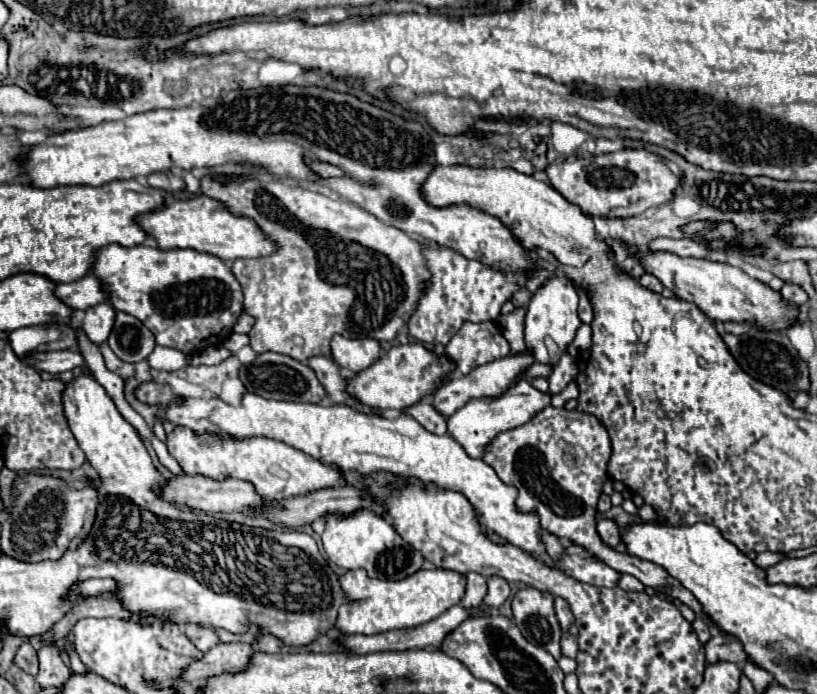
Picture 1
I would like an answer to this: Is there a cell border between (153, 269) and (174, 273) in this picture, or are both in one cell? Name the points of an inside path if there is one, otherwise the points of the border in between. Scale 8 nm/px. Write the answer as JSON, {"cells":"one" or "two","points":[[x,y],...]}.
{"cells":"one","points":[[165,273]]}

